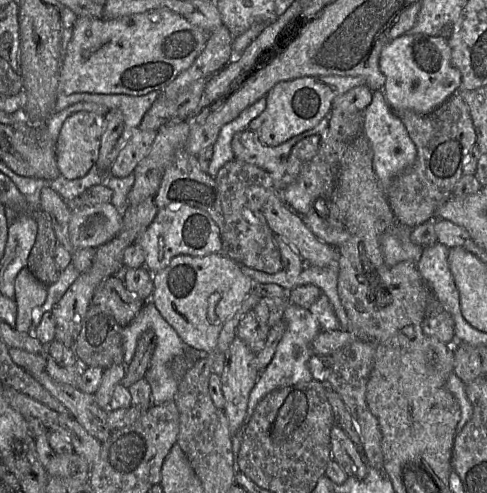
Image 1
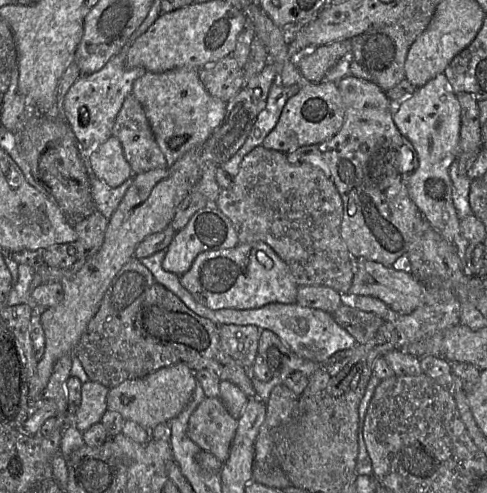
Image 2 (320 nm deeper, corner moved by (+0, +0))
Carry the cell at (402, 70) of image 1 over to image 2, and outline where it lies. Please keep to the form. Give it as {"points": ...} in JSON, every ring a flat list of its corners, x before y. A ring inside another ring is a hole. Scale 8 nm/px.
{"points":[[445,74,436,75,425,85,416,88,411,96,397,103,393,108,393,121,399,132,410,141,417,156,418,166,408,182,411,200,436,232,449,242,462,244,461,220,453,204,453,184,449,175,450,165,457,160,459,155,460,106]]}

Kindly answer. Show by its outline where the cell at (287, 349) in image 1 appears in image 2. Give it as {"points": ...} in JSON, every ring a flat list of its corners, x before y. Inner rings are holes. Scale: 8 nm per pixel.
{"points":[[162,250,140,261,152,273,159,284,178,296,190,310,201,317,211,320,218,326,226,324,254,325,259,329,270,330,298,356,319,364,326,362,339,351,353,348,357,343,355,338,334,320,332,314,323,310,304,307,297,303,284,304,275,302,252,309,210,309,196,301,192,294,181,285,180,276,163,269,162,262,165,255,166,250]]}

